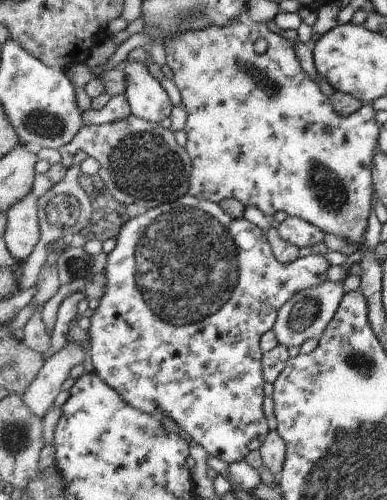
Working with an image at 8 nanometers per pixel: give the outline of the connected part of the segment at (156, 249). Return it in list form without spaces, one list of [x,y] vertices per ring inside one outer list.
[[[193,193],[183,194],[181,198],[173,202],[155,206],[149,210],[141,211],[135,217],[131,217],[119,230],[116,236],[116,246],[107,256],[104,275],[107,279],[103,296],[100,297],[99,306],[90,318],[88,328],[89,349],[91,351],[94,370],[135,410],[142,410],[145,414],[156,417],[167,416],[175,421],[181,430],[191,436],[193,442],[197,442],[211,457],[217,457],[228,464],[243,461],[251,452],[261,449],[269,436],[267,420],[263,416],[263,398],[265,398],[265,380],[263,380],[262,354],[260,347],[261,336],[274,328],[283,305],[291,300],[302,290],[321,286],[328,281],[327,272],[331,264],[321,254],[311,254],[299,257],[291,264],[281,263],[270,246],[270,240],[261,227],[255,226],[245,217],[232,218],[223,210],[219,202],[213,202],[208,198],[197,198]]]

